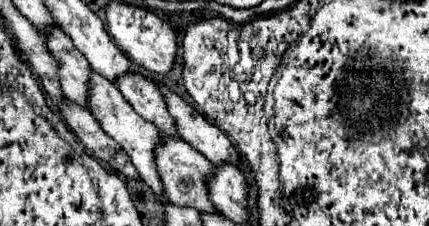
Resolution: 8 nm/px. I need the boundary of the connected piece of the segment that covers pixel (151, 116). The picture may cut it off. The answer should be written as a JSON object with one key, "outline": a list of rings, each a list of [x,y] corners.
{"outline":[[[125,74],[121,80],[117,80],[117,88],[135,108],[135,112],[153,122],[163,136],[177,136],[175,120],[171,118],[165,98],[161,96],[161,90],[155,82],[143,78],[141,74]]]}

